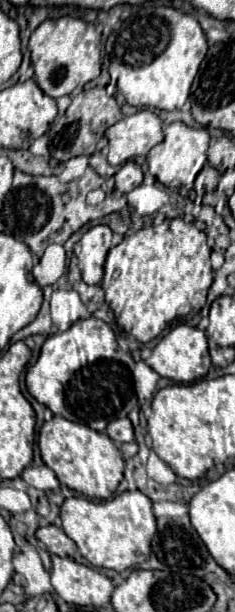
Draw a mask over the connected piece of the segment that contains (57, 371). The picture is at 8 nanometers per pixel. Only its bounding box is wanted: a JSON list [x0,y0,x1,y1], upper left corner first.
[25,316,137,432]

